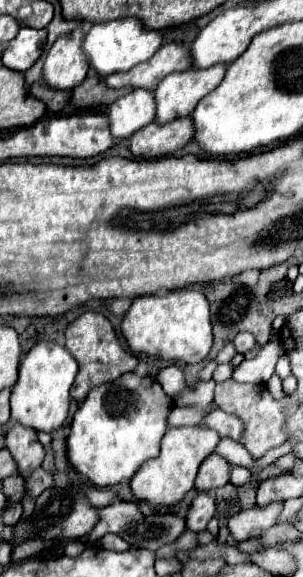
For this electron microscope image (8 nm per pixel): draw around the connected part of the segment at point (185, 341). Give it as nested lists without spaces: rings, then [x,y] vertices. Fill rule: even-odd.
[[[197,290],[135,298],[121,322],[121,334],[135,354],[145,354],[153,360],[197,364],[207,358],[213,344],[209,302],[205,294]]]

